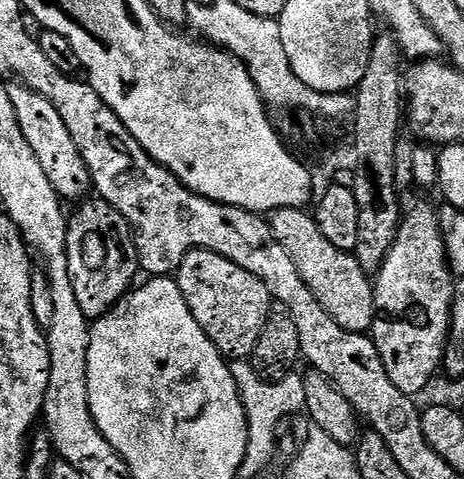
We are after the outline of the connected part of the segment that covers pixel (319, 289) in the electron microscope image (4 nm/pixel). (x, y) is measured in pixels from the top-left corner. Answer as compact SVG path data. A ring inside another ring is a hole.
M277 209L271 214L270 224L274 239L278 239L286 255L294 259L294 267L298 267L302 283L306 283L314 299L326 307L330 319L334 319L338 327L346 327L346 331L367 334L377 315L376 290L373 278L359 266L358 259L352 253L334 247L334 243L318 231L315 216L304 209Z

